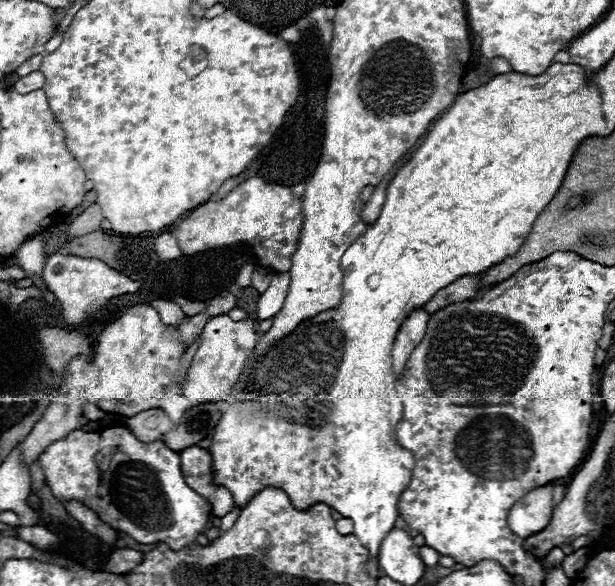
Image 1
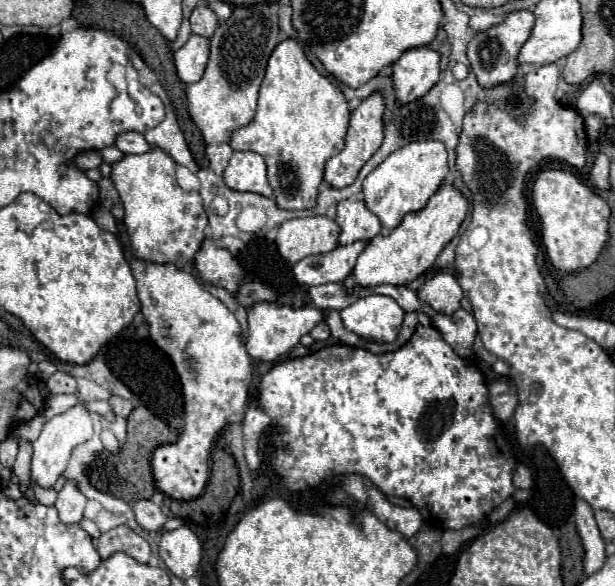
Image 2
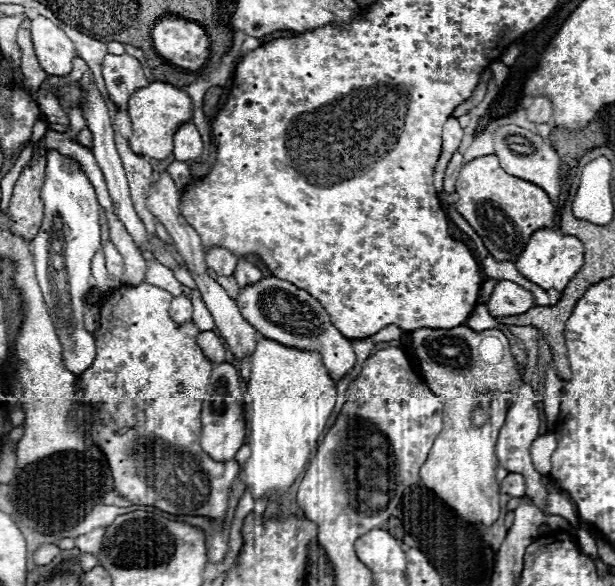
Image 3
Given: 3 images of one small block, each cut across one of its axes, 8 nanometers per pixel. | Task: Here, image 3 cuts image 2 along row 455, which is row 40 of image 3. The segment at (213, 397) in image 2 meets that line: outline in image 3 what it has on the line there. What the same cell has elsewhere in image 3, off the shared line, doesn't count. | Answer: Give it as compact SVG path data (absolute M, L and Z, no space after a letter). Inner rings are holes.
M166 16L160 18L152 30L156 52L168 62L198 70L210 56L210 40L204 28L192 28L192 20Z

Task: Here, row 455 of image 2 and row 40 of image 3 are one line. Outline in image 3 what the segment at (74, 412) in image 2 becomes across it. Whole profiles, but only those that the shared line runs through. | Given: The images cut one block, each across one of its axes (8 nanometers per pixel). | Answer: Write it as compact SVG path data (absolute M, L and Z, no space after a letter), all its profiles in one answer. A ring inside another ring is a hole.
M36 16L30 26L34 52L48 76L66 76L72 70L72 60L78 58L72 40L44 16Z

